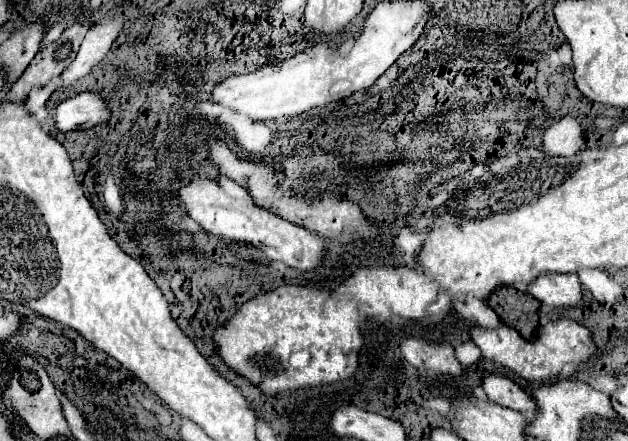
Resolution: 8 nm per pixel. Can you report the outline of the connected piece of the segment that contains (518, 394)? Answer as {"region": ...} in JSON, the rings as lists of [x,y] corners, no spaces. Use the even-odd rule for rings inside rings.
{"region":[[[494,374],[486,376],[486,378],[482,378],[480,386],[486,392],[486,396],[496,404],[504,404],[518,412],[534,412],[536,410],[536,404],[530,398],[530,394],[506,376],[494,376]]]}

